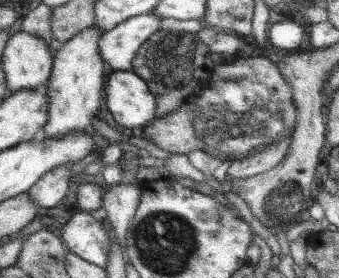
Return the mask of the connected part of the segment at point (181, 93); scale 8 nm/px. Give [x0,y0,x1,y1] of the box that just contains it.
[132,30,216,121]

